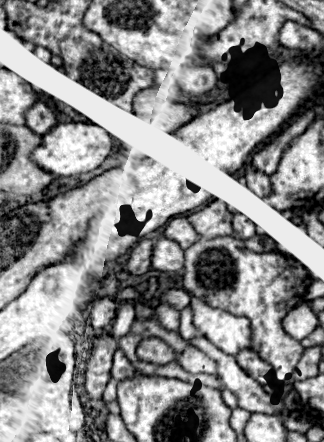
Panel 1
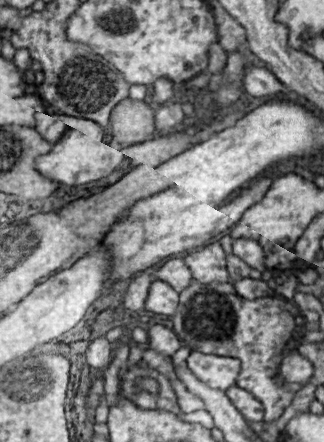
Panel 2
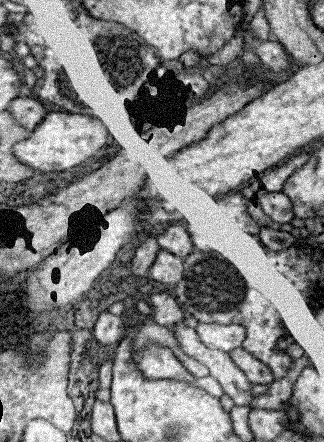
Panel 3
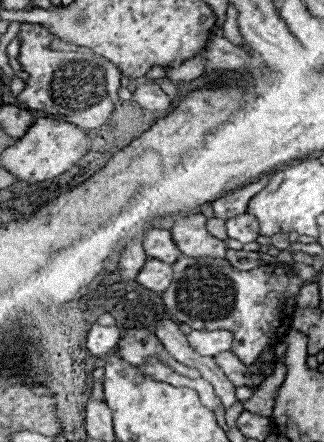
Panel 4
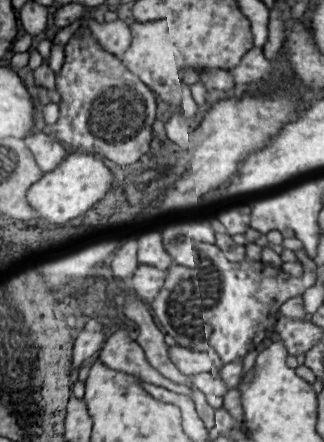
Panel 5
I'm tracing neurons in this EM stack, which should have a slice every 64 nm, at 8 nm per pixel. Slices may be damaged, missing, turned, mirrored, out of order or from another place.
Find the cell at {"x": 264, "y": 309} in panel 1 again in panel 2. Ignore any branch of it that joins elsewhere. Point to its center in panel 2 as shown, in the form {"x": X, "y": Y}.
{"x": 212, "y": 320}

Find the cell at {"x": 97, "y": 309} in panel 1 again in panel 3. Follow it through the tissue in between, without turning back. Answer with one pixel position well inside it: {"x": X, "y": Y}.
{"x": 108, "y": 330}

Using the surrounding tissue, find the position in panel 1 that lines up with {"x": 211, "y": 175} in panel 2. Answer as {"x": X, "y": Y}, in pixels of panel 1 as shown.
{"x": 245, "y": 129}

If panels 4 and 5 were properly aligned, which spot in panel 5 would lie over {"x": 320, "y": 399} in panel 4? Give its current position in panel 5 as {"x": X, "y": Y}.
{"x": 295, "y": 401}

